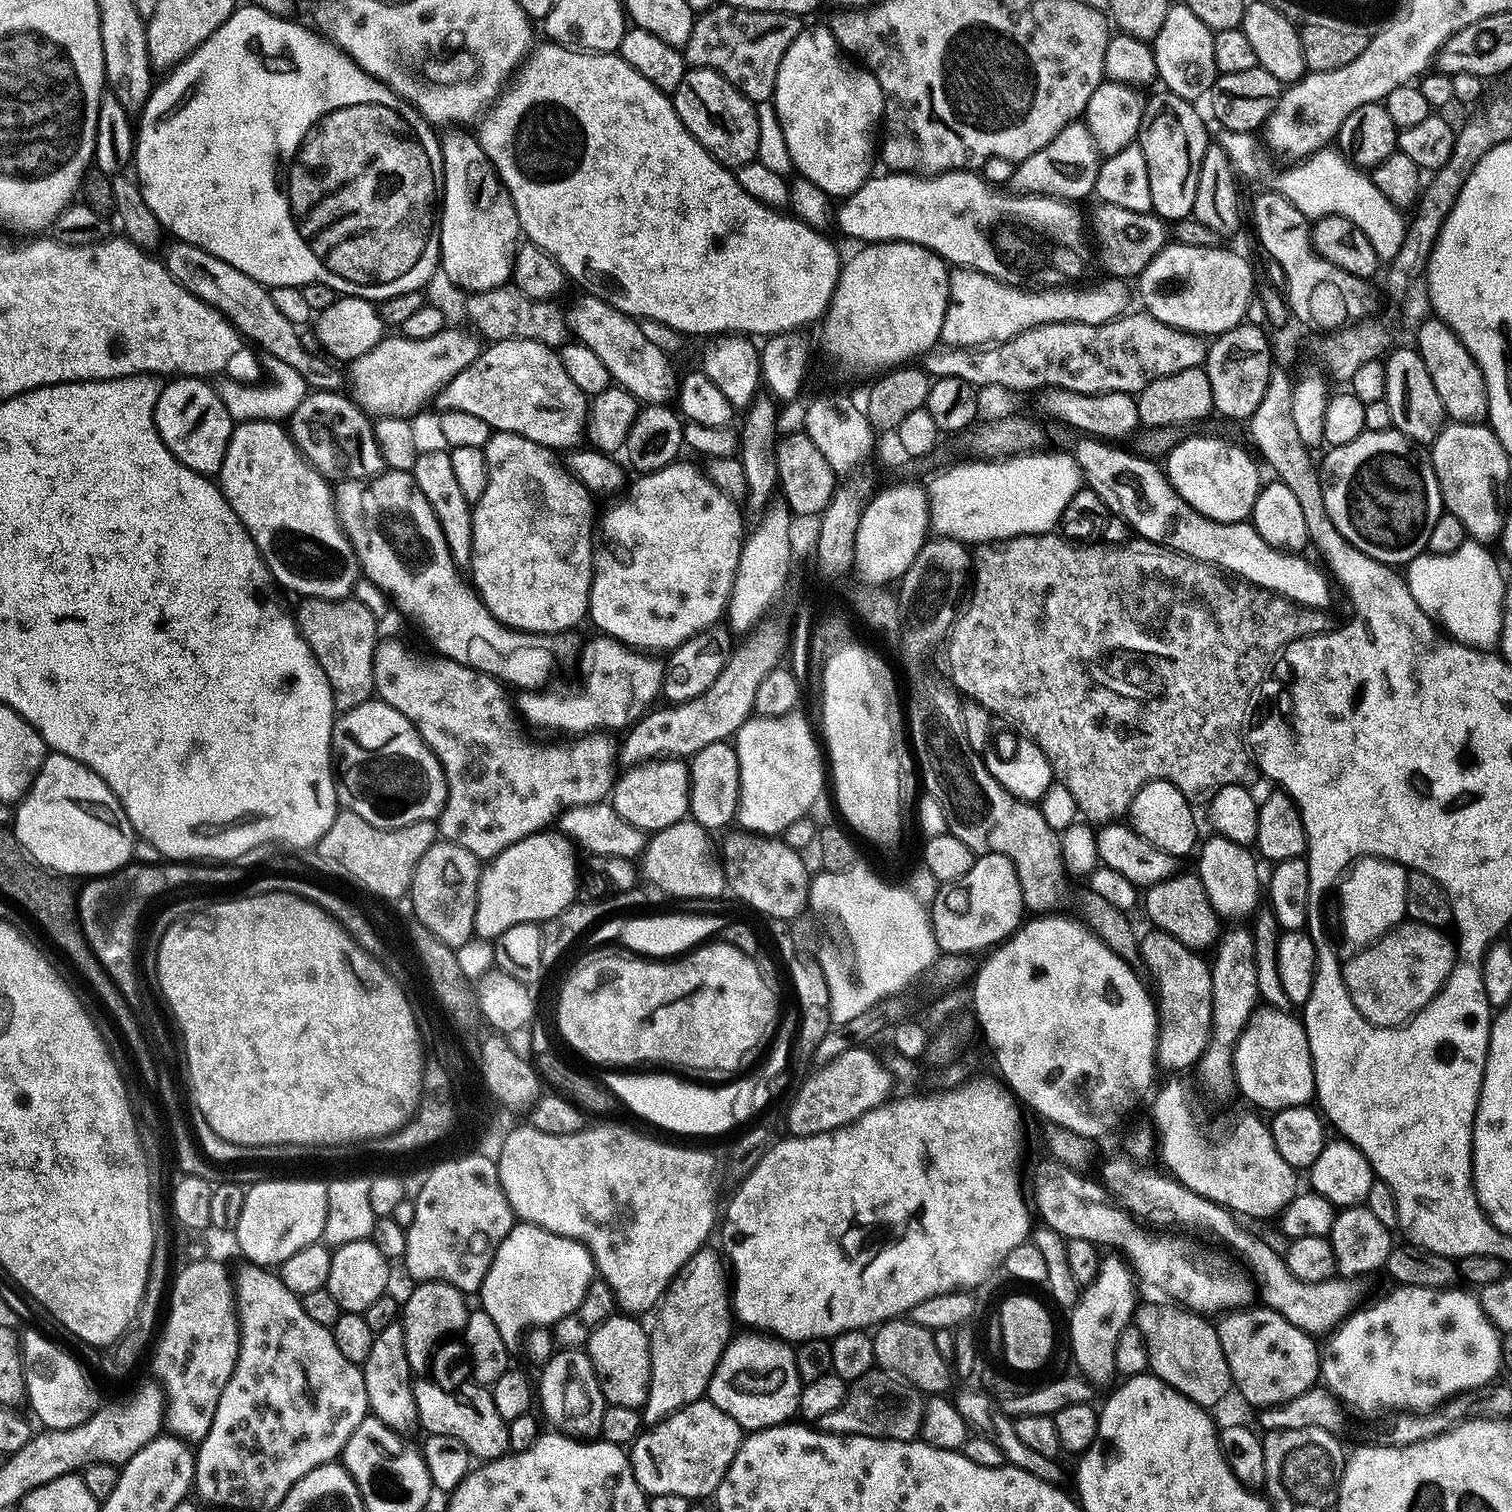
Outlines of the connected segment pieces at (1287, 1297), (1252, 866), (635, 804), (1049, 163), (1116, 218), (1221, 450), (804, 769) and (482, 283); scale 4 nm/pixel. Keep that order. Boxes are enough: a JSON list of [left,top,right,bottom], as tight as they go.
[[1263,1248,1360,1334],[1198,834,1262,921],[610,758,690,834],[1008,122,1102,202],[1092,202,1166,278],[1166,436,1262,522],[734,710,826,837],[438,126,522,293]]

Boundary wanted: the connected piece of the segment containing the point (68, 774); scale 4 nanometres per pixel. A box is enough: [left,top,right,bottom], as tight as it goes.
[14,751,134,878]

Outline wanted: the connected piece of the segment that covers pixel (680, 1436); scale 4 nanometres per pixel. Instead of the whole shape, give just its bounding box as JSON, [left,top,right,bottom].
[630,1398,745,1502]

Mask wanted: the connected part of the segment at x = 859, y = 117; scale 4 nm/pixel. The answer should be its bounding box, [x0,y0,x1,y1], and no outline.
[774,27,884,198]

